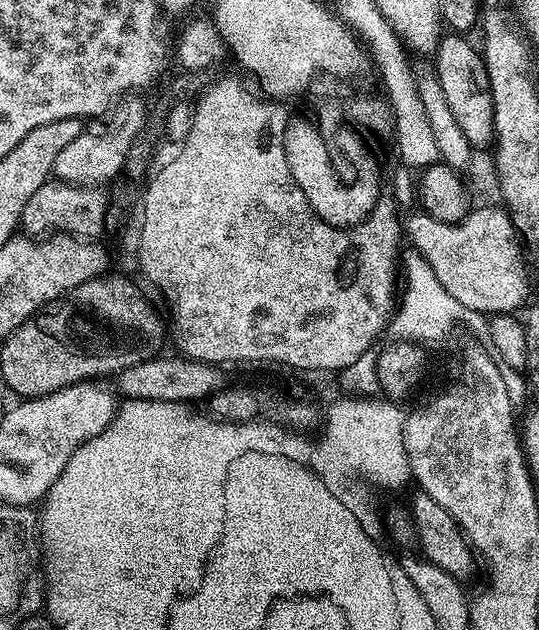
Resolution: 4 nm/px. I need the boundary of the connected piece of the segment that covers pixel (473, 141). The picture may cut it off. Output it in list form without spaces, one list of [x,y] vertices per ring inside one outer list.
[[[445,34],[437,43],[435,74],[443,86],[443,95],[447,98],[447,106],[451,106],[451,114],[463,130],[463,138],[467,138],[470,149],[485,148],[494,143],[493,134],[493,99],[491,86],[485,69],[485,57],[465,41],[461,34]]]

